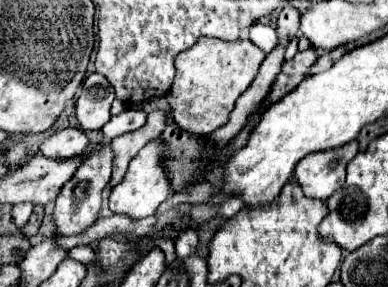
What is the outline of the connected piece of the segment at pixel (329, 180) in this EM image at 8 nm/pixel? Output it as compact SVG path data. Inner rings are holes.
M352 140L352 144L344 144L344 148L334 148L332 152L316 152L316 156L308 156L296 164L294 180L300 182L304 196L326 200L344 184L346 166L356 154L356 140Z

